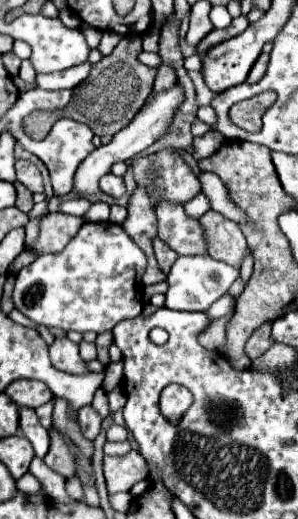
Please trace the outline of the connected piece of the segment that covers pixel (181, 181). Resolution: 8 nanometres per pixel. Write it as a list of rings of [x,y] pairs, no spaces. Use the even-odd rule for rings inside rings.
[[[163,149],[155,155],[135,159],[133,175],[137,185],[145,185],[149,189],[153,205],[157,203],[157,195],[173,199],[175,203],[187,203],[201,191],[197,175],[177,149]]]

